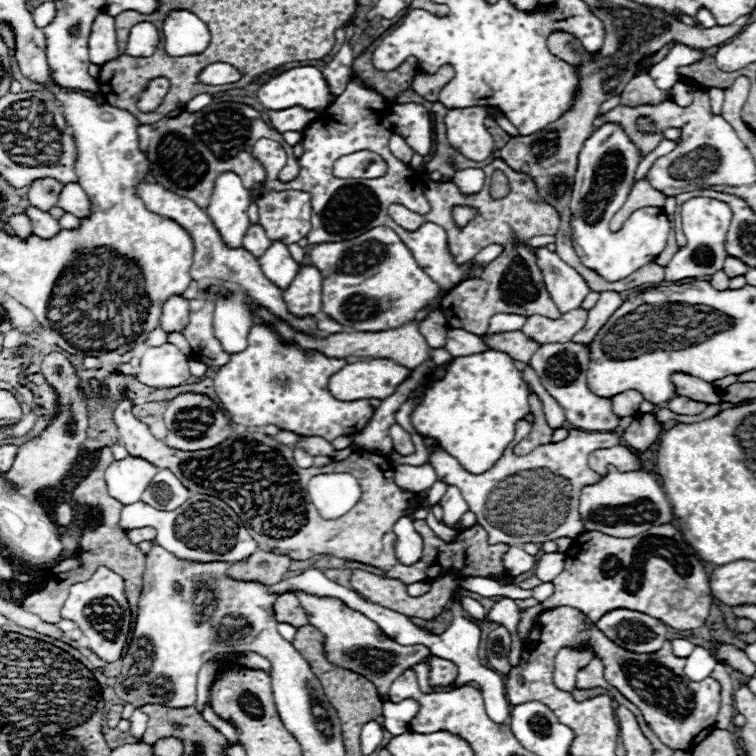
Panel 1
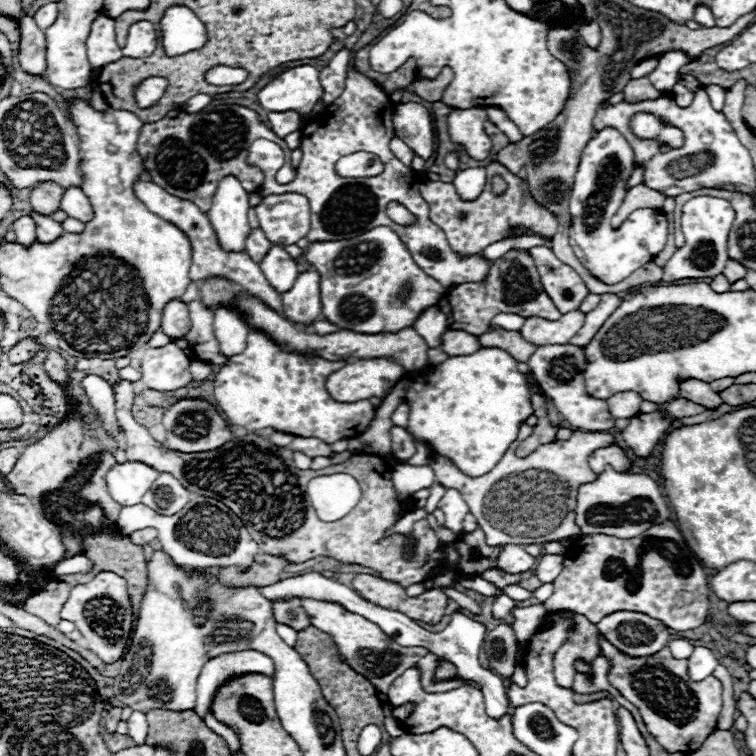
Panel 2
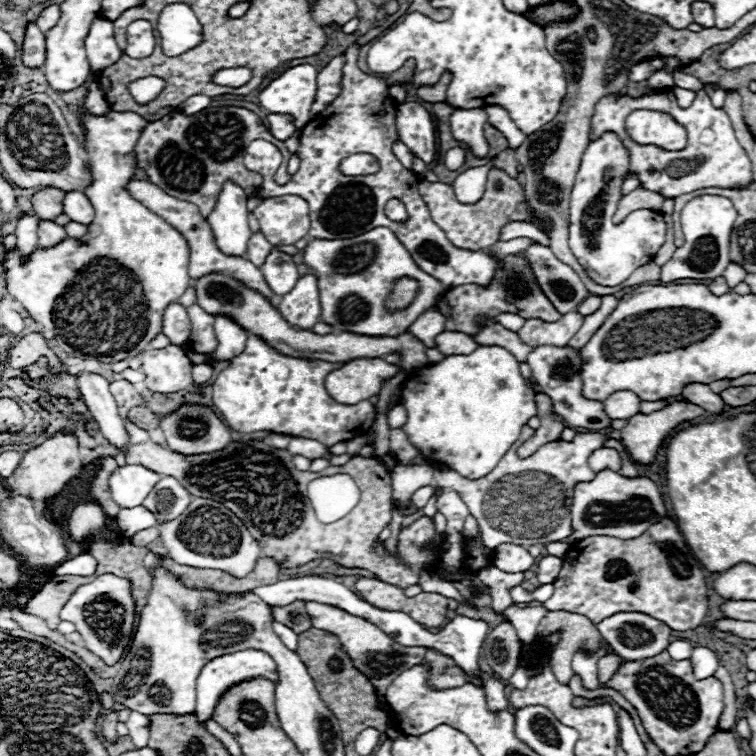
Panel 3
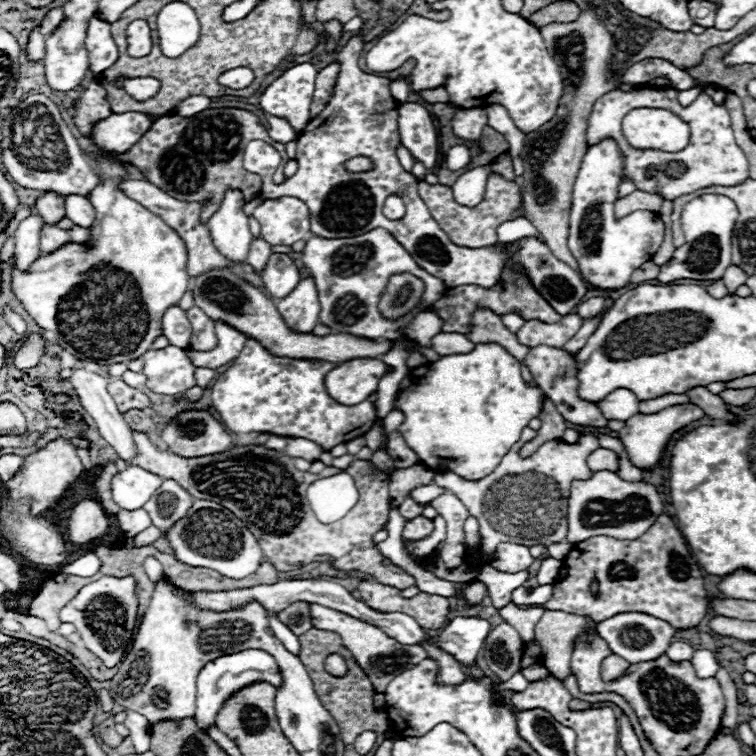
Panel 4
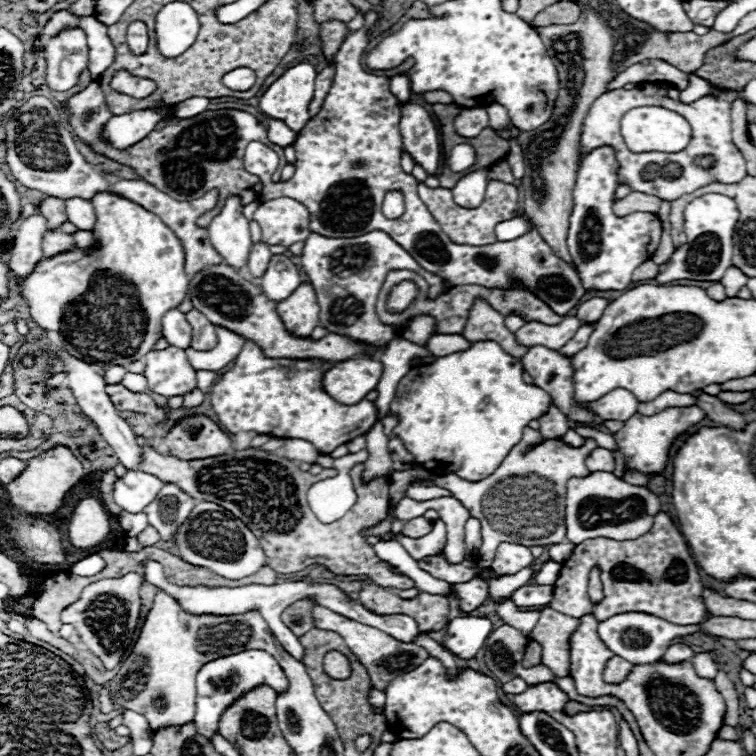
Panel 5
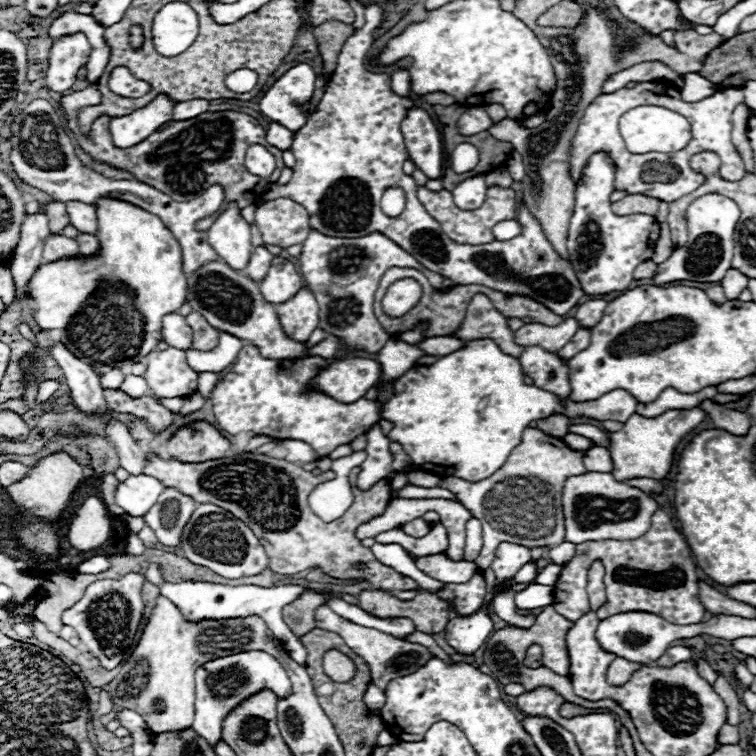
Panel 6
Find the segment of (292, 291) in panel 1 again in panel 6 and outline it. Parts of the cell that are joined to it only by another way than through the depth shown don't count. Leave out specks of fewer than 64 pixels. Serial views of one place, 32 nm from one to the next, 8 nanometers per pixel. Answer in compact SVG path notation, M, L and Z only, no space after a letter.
M304 286L292 300L276 306L276 314L284 332L298 342L306 342L314 328L318 328L318 302L308 286Z

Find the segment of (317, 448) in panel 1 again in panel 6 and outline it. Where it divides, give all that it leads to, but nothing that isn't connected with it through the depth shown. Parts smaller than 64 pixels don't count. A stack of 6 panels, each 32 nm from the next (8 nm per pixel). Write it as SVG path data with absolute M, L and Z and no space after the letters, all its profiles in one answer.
M284 440L282 446L286 448L286 460L290 460L290 462L304 464L304 462L314 462L316 460L314 458L314 450L306 442L300 442L300 440Z

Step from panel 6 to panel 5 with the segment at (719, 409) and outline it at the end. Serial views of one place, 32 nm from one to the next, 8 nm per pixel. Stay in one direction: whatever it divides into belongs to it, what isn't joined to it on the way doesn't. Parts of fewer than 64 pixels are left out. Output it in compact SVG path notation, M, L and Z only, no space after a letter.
M696 390L696 392L690 392L694 398L696 398L696 406L700 406L706 416L718 424L724 424L724 426L730 426L734 430L742 430L746 426L746 420L742 414L730 410L722 400L718 400L716 396L710 396L706 394L704 390Z

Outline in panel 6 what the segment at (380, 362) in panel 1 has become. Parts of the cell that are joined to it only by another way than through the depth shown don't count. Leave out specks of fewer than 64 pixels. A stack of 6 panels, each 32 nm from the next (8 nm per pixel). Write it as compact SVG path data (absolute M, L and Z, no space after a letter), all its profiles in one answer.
M346 358L324 368L314 380L314 386L338 402L352 404L376 386L380 374L382 366L376 360Z

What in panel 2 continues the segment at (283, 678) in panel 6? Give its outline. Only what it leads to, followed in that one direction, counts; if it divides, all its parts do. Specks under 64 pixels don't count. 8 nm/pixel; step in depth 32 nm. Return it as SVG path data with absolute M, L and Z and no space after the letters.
M244 650L244 652L234 652L234 654L224 654L208 660L204 664L200 676L198 676L198 700L196 700L196 712L204 716L210 706L212 706L212 696L216 688L234 674L246 674L246 672L260 672L266 676L274 676L274 664L268 656L254 652L254 650Z

